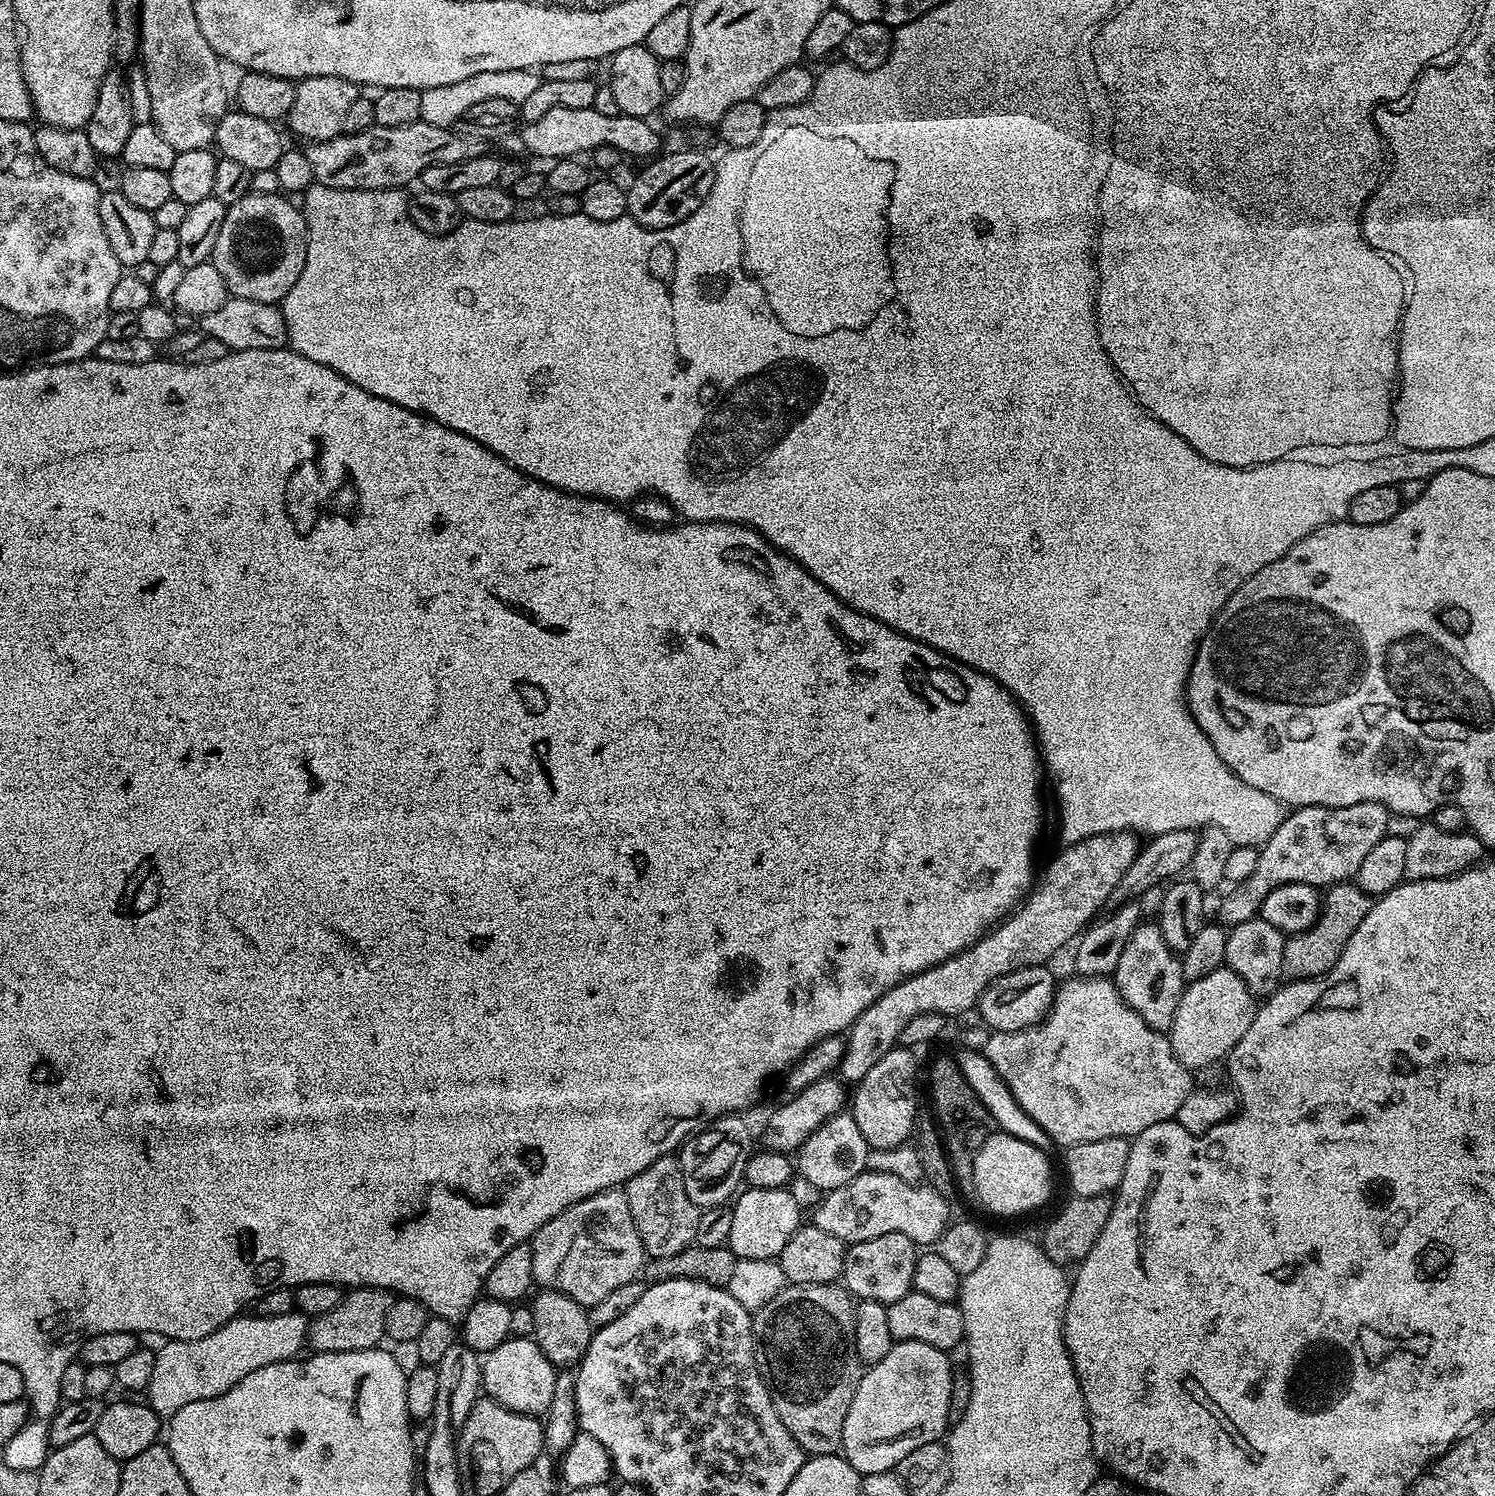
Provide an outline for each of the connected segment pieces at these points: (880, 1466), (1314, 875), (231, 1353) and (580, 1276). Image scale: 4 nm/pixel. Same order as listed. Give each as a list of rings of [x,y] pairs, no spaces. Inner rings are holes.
[[[902,1340],[893,1343],[890,1354],[861,1375],[858,1390],[854,1390],[854,1402],[850,1402],[850,1410],[846,1410],[840,1443],[844,1459],[854,1466],[861,1477],[892,1472],[912,1450],[939,1441],[949,1431],[948,1411],[954,1364],[948,1359],[949,1353],[926,1346],[926,1342]]]
[[[1362,802],[1341,808],[1310,806],[1289,811],[1285,815],[1282,826],[1278,826],[1278,830],[1274,830],[1272,837],[1259,849],[1260,857],[1254,874],[1250,874],[1250,878],[1235,885],[1231,889],[1233,892],[1221,902],[1219,923],[1231,926],[1253,919],[1259,913],[1266,894],[1270,894],[1270,890],[1283,884],[1308,884],[1314,889],[1324,890],[1331,885],[1351,881],[1355,877],[1358,866],[1362,866],[1362,858],[1366,858],[1366,854],[1370,854],[1370,849],[1378,846],[1378,842],[1382,842],[1384,835],[1388,834],[1389,817],[1388,809],[1374,802]]]
[[[295,1310],[290,1314],[278,1314],[277,1316],[261,1316],[259,1314],[248,1315],[249,1314],[241,1314],[235,1316],[232,1320],[227,1320],[221,1328],[214,1330],[214,1334],[206,1334],[206,1338],[198,1338],[197,1340],[170,1340],[161,1343],[161,1348],[157,1347],[155,1349],[156,1361],[154,1362],[154,1375],[150,1378],[150,1386],[146,1390],[146,1403],[149,1408],[153,1408],[156,1411],[157,1416],[161,1418],[171,1418],[178,1410],[182,1410],[182,1406],[190,1406],[190,1402],[221,1396],[226,1390],[230,1390],[230,1386],[242,1382],[242,1378],[246,1378],[246,1374],[250,1374],[254,1370],[262,1370],[262,1366],[270,1366],[271,1364],[277,1364],[280,1360],[290,1360],[301,1355],[300,1347],[302,1349],[305,1347],[308,1338],[309,1317]]]
[[[623,1187],[607,1188],[590,1198],[582,1198],[582,1202],[574,1202],[574,1206],[562,1210],[562,1214],[550,1218],[546,1226],[539,1228],[530,1243],[534,1254],[535,1283],[541,1289],[549,1288],[566,1294],[585,1306],[602,1302],[602,1298],[618,1290],[618,1286],[626,1286],[626,1282],[637,1279],[646,1263],[642,1238],[638,1238],[638,1226],[634,1226],[634,1218],[630,1218],[630,1202]]]

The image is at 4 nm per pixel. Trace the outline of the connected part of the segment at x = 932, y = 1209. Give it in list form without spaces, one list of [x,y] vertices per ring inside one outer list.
[[[885,1172],[860,1173],[846,1186],[829,1188],[820,1197],[819,1204],[811,1209],[811,1227],[826,1230],[845,1245],[866,1242],[881,1234],[906,1234],[918,1246],[932,1246],[941,1239],[950,1224],[945,1193],[920,1182],[894,1178]]]

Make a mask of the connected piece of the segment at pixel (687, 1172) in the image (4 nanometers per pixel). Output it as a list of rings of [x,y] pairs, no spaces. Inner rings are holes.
[[[740,1114],[719,1116],[692,1133],[678,1149],[686,1194],[697,1208],[719,1208],[737,1195],[744,1179],[744,1167],[753,1151],[752,1132]],[[729,1199],[729,1200],[728,1200]]]

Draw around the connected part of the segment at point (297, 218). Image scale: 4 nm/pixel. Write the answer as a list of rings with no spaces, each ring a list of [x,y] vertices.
[[[251,191],[238,202],[228,205],[228,213],[222,222],[222,230],[218,230],[218,242],[214,242],[210,262],[218,274],[222,274],[222,282],[226,282],[232,296],[279,305],[290,286],[298,282],[298,274],[302,274],[302,266],[306,266],[308,227],[303,211],[288,200],[291,199],[284,194],[258,194]]]

